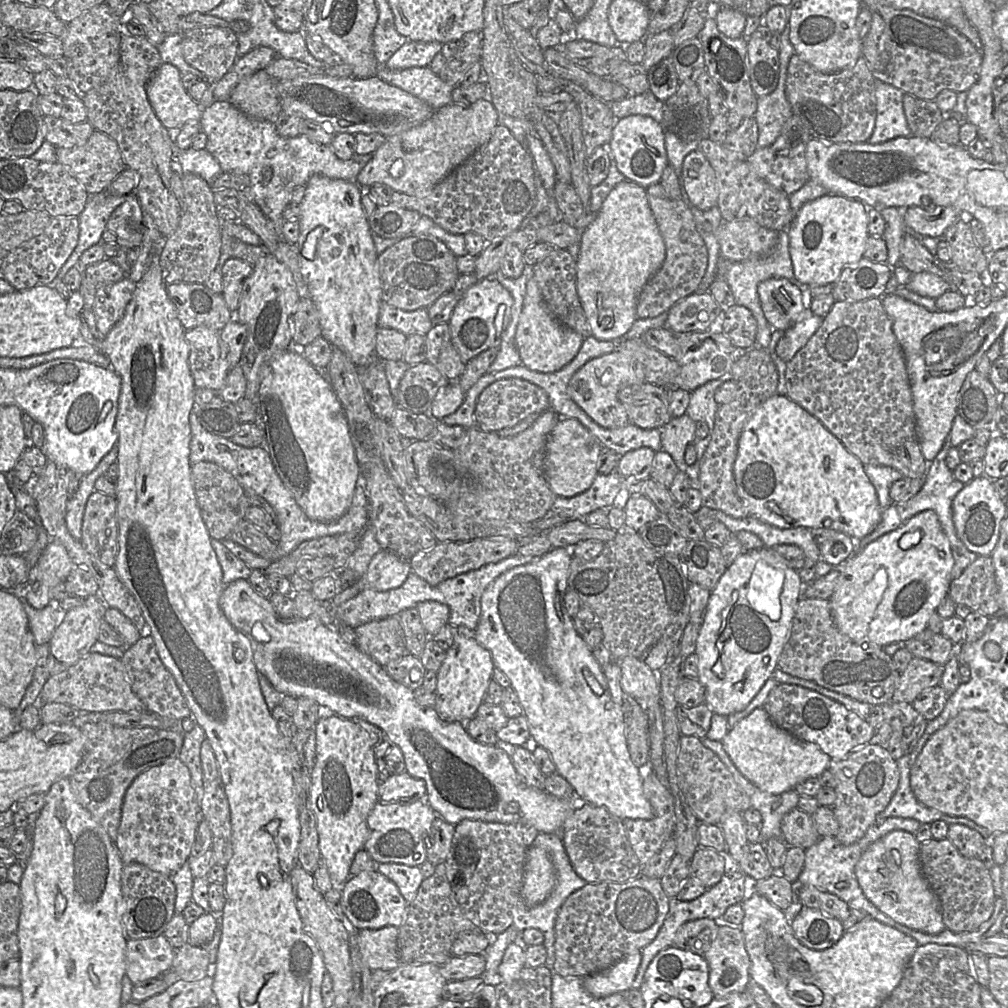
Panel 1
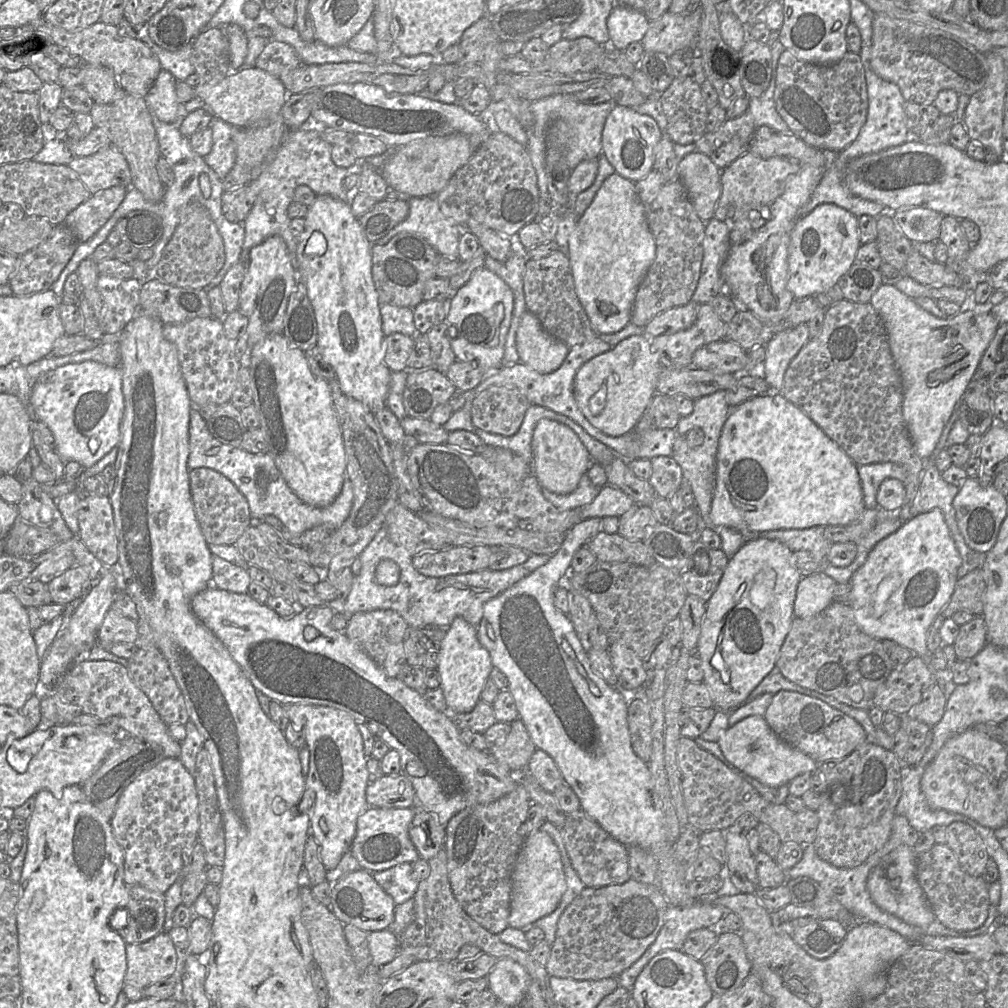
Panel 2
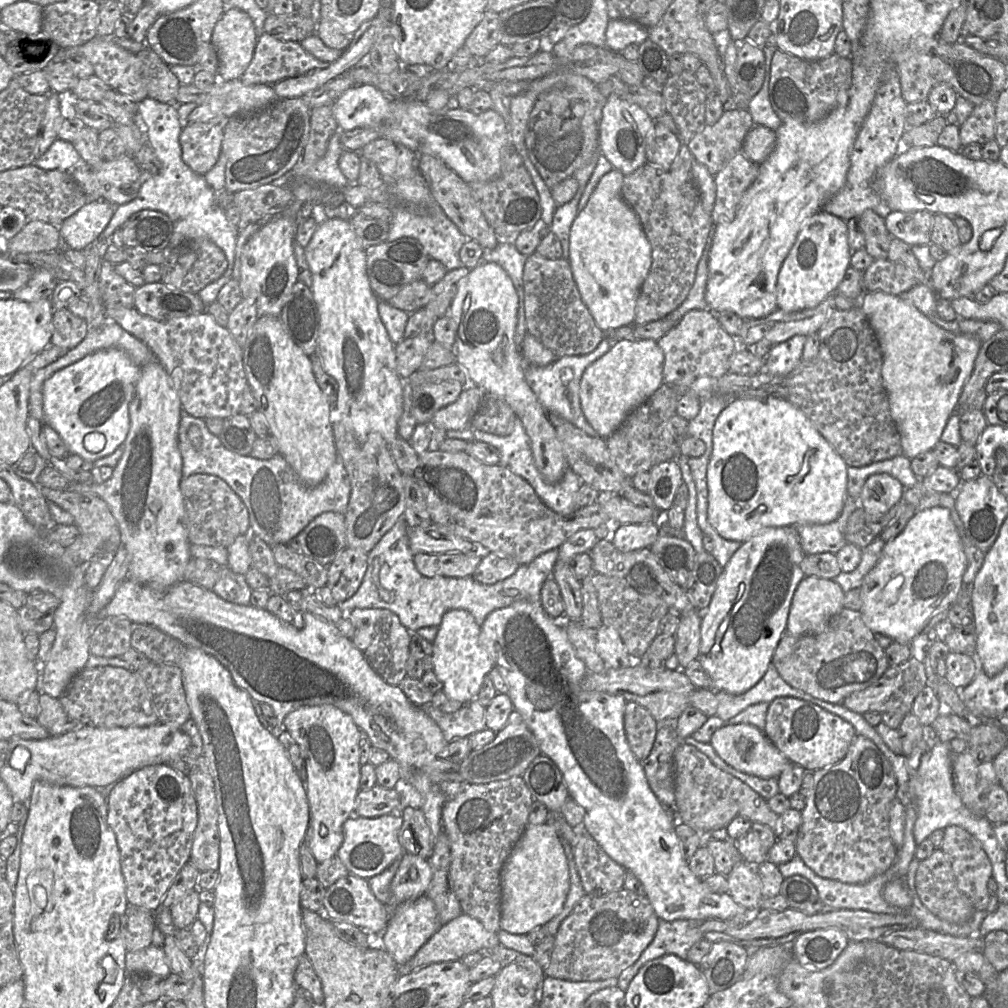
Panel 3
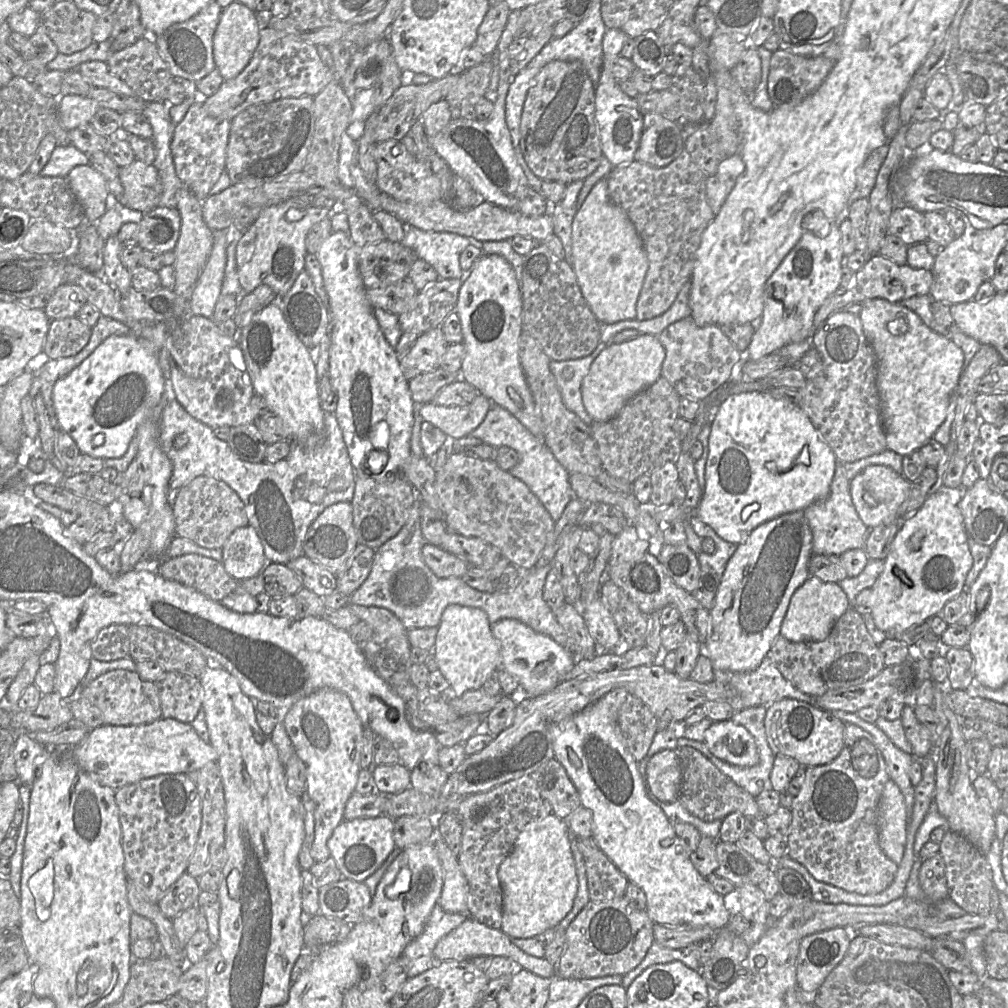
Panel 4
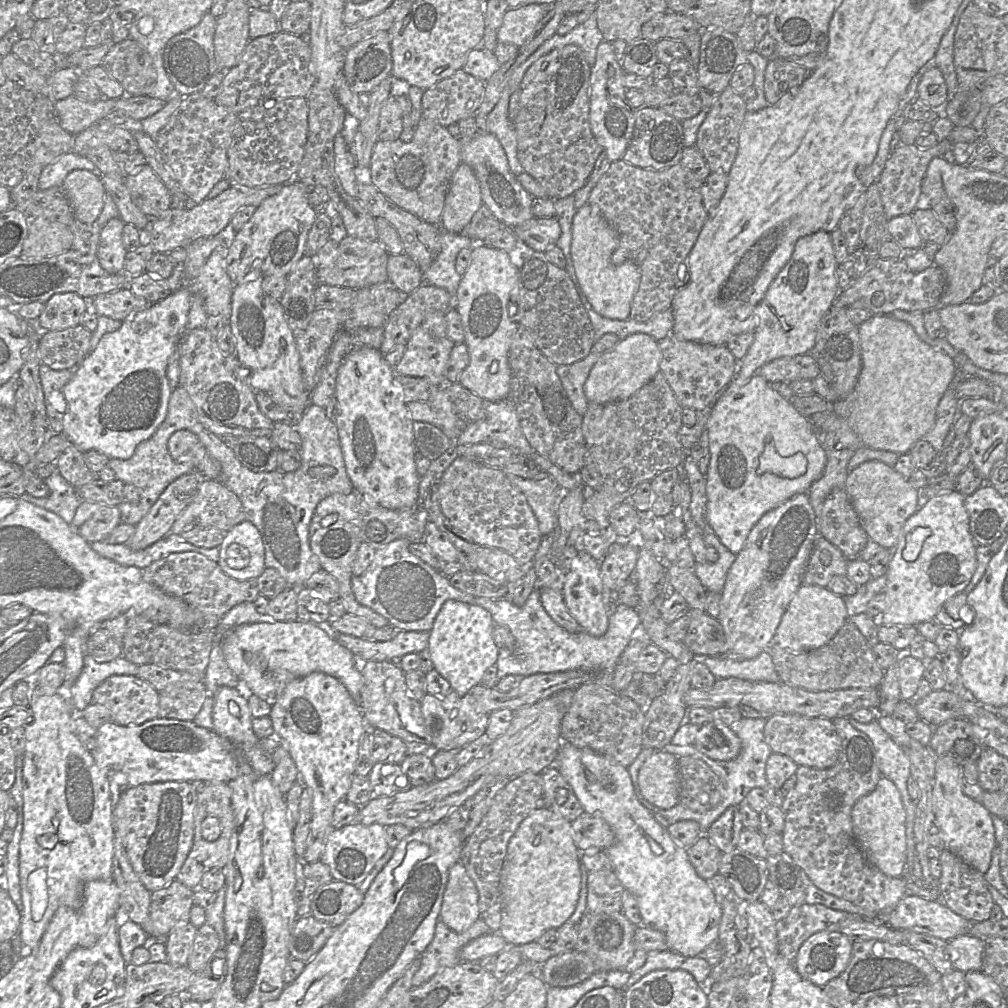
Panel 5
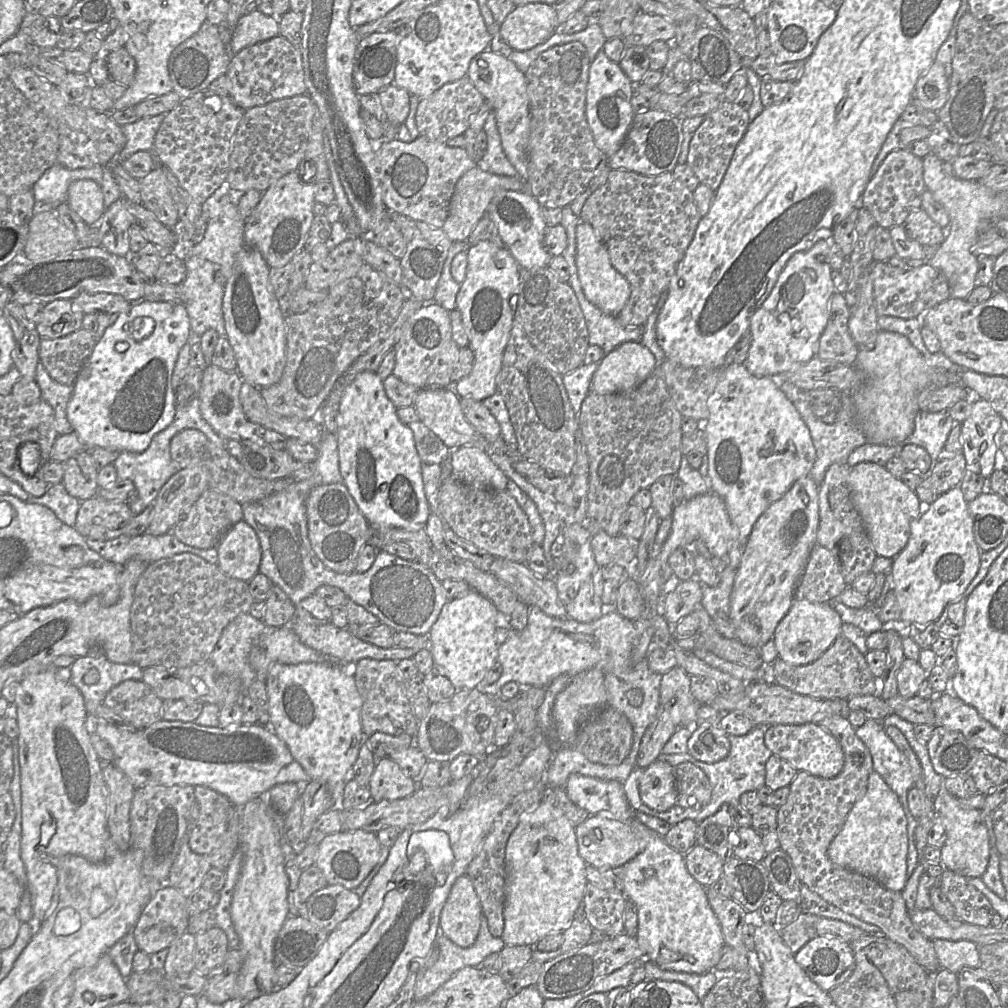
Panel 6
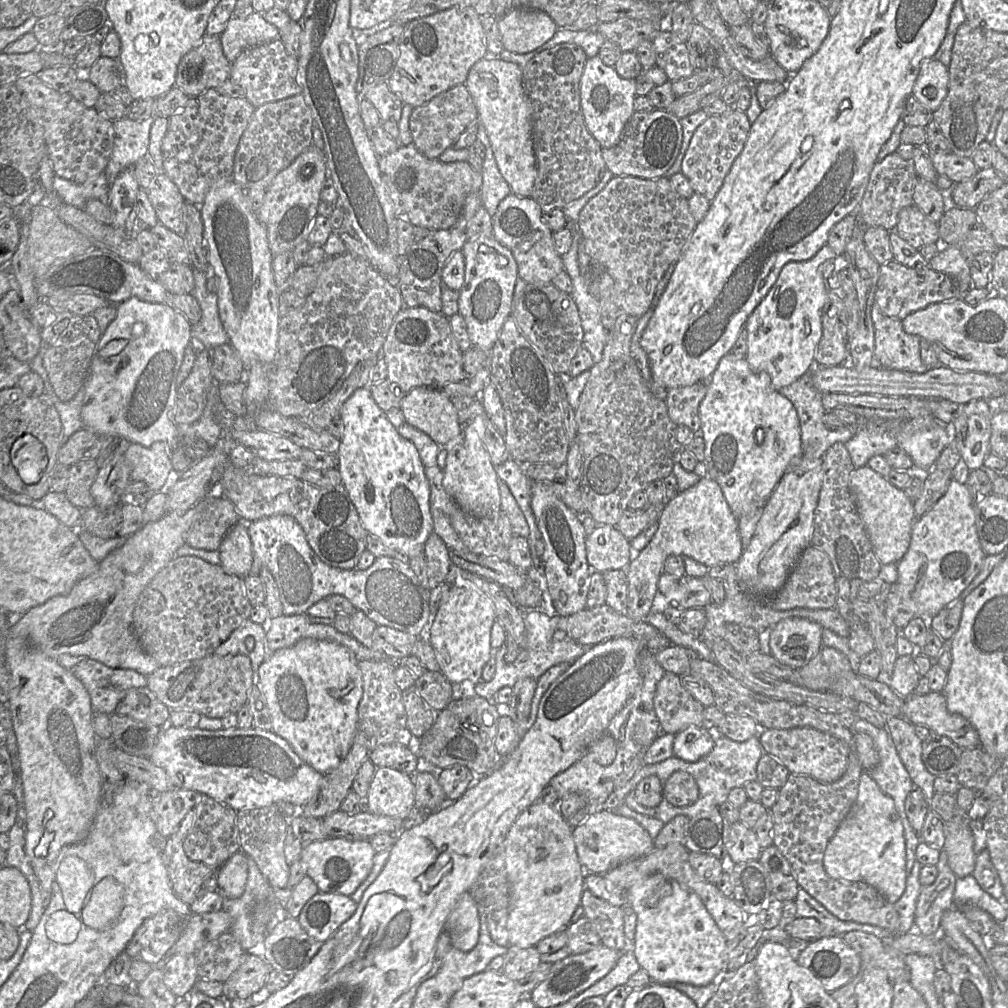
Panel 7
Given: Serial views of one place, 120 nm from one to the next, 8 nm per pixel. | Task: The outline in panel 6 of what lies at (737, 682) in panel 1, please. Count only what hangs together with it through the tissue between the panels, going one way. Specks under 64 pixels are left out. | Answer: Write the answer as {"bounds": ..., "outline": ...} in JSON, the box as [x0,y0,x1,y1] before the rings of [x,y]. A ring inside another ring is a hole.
{"bounds":[729,476,819,648],"outline":[[[810,476],[796,480],[780,499],[761,514],[752,528],[736,572],[729,605],[735,639],[746,646],[760,648],[769,639],[773,639],[777,624],[792,605],[795,587],[804,571],[809,553],[816,544],[819,526],[818,490],[819,485]]]}

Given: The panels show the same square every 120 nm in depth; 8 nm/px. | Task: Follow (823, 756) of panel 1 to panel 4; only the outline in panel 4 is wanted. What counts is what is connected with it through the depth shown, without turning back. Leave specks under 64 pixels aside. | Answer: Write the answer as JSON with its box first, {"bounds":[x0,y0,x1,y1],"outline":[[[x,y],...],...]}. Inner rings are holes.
{"bounds":[704,719,759,767],"outline":[[[730,719],[713,722],[705,731],[704,744],[715,757],[730,765],[752,767],[759,762],[753,736]]]}

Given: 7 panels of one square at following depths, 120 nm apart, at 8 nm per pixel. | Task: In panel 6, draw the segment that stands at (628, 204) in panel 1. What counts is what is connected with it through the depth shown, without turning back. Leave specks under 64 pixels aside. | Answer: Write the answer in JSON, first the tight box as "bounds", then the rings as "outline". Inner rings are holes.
{"bounds":[576,220,630,316],"outline":[[[581,220],[576,227],[576,265],[579,280],[586,298],[603,312],[617,316],[630,297],[630,284],[612,266],[608,249],[593,227]]]}

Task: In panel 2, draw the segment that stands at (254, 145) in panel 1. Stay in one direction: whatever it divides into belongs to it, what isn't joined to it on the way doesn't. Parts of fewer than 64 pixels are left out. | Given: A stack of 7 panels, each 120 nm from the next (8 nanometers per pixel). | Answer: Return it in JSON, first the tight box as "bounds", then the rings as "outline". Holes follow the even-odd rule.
{"bounds":[203,116,362,280],"outline":[[[216,116],[211,120],[209,127],[212,130],[213,146],[203,158],[223,180],[235,164],[236,147],[232,139],[232,130],[235,127]],[[309,120],[298,129],[288,129],[280,146],[274,152],[270,161],[265,165],[257,179],[247,184],[253,187],[256,195],[254,205],[244,224],[245,236],[239,262],[246,265],[250,250],[261,244],[271,236],[280,236],[288,250],[291,264],[294,268],[294,280],[302,280],[297,259],[297,241],[290,230],[291,219],[288,216],[288,207],[294,201],[294,191],[298,186],[305,185],[319,195],[328,195],[335,199],[347,202],[347,193],[343,186],[348,173],[360,174],[362,166],[357,163],[349,168],[341,168],[334,164],[331,158],[332,145],[326,142],[322,132],[315,130]]]}

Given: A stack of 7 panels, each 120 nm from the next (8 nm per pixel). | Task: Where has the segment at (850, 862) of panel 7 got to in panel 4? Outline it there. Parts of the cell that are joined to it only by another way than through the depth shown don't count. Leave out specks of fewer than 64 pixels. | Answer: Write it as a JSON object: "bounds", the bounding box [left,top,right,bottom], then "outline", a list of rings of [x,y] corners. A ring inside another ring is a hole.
{"bounds":[877,779,907,865],"outline":[[[891,779],[885,784],[877,809],[879,845],[897,865],[902,861],[907,839],[904,797]]]}

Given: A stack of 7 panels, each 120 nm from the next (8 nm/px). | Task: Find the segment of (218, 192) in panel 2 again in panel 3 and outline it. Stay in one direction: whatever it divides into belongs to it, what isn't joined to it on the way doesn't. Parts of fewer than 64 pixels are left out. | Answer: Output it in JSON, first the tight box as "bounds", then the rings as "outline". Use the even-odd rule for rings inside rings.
{"bounds":[99,97,239,306],"outline":[[[147,97],[138,104],[135,123],[145,134],[146,143],[154,149],[161,163],[161,168],[157,174],[144,177],[139,192],[133,200],[115,206],[113,216],[100,234],[99,239],[109,240],[112,233],[120,228],[132,214],[151,209],[163,212],[173,223],[168,249],[178,248],[198,238],[211,240],[224,252],[227,267],[218,279],[197,292],[202,302],[207,306],[217,299],[220,289],[231,279],[239,230],[237,226],[228,221],[224,213],[225,210],[217,204],[217,195],[220,193],[216,193],[207,184],[204,175],[194,172],[182,160],[179,143],[182,126],[176,108],[171,104],[161,103]]]}

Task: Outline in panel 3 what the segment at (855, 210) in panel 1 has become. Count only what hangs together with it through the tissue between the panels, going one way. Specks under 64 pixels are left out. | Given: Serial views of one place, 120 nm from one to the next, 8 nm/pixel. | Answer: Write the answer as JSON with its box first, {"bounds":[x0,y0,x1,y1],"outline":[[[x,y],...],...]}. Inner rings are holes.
{"bounds":[777,210,852,312],"outline":[[[824,210],[807,217],[796,241],[784,259],[777,276],[777,307],[785,312],[811,309],[827,296],[836,293],[838,285],[850,267],[852,250],[848,245],[845,220]]]}

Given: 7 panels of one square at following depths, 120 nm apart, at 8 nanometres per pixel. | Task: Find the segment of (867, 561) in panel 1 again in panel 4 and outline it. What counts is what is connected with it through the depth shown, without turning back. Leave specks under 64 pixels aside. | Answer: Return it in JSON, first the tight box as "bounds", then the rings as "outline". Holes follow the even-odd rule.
{"bounds":[871,491,973,632],"outline":[[[937,491],[925,500],[913,516],[900,523],[900,529],[884,561],[884,569],[871,588],[871,615],[876,626],[884,632],[902,632],[939,615],[945,604],[964,590],[965,580],[972,566],[973,557],[963,515],[947,493]]]}

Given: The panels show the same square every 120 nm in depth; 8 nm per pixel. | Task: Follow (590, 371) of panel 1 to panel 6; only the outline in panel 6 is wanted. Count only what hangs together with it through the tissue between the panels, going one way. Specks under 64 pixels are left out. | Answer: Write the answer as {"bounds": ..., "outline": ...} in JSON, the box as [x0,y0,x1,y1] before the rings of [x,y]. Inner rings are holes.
{"bounds":[590,341,655,395],"outline":[[[640,341],[625,342],[598,363],[590,390],[600,395],[630,392],[655,368],[655,356],[647,347]]]}

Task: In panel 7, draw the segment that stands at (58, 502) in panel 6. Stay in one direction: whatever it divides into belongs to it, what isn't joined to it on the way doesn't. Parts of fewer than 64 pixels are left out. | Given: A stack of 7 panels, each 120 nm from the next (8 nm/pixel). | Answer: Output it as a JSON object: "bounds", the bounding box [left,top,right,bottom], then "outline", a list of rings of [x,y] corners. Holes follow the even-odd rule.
{"bounds":[31,491,82,529],"outline":[[[49,491],[43,498],[32,500],[31,507],[43,509],[72,529],[80,529],[82,510],[74,506],[65,492]]]}

